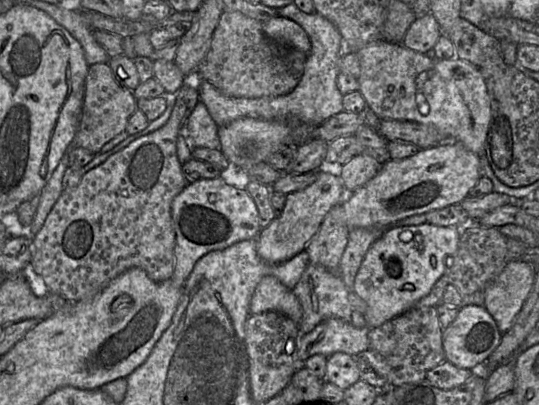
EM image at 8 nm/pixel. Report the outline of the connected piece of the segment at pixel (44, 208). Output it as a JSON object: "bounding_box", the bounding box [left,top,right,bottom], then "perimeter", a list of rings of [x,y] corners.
{"bounding_box":[29,151,68,237],"perimeter":[[[65,151],[61,161],[52,173],[45,187],[40,192],[40,201],[33,222],[29,228],[29,234],[33,237],[41,229],[47,215],[52,210],[54,204],[62,193],[62,179],[68,168],[68,154]]]}

